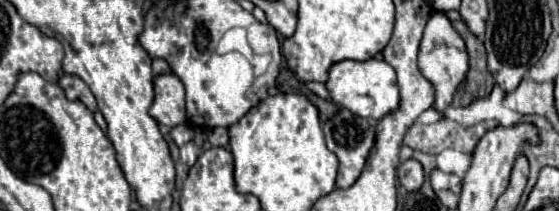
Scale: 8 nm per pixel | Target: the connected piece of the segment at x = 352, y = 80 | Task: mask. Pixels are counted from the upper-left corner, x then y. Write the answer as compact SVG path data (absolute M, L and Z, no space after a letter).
M369 59L369 61L337 61L329 67L329 77L325 81L329 97L333 103L357 113L359 117L381 119L399 105L399 87L395 81L395 71L389 63Z

